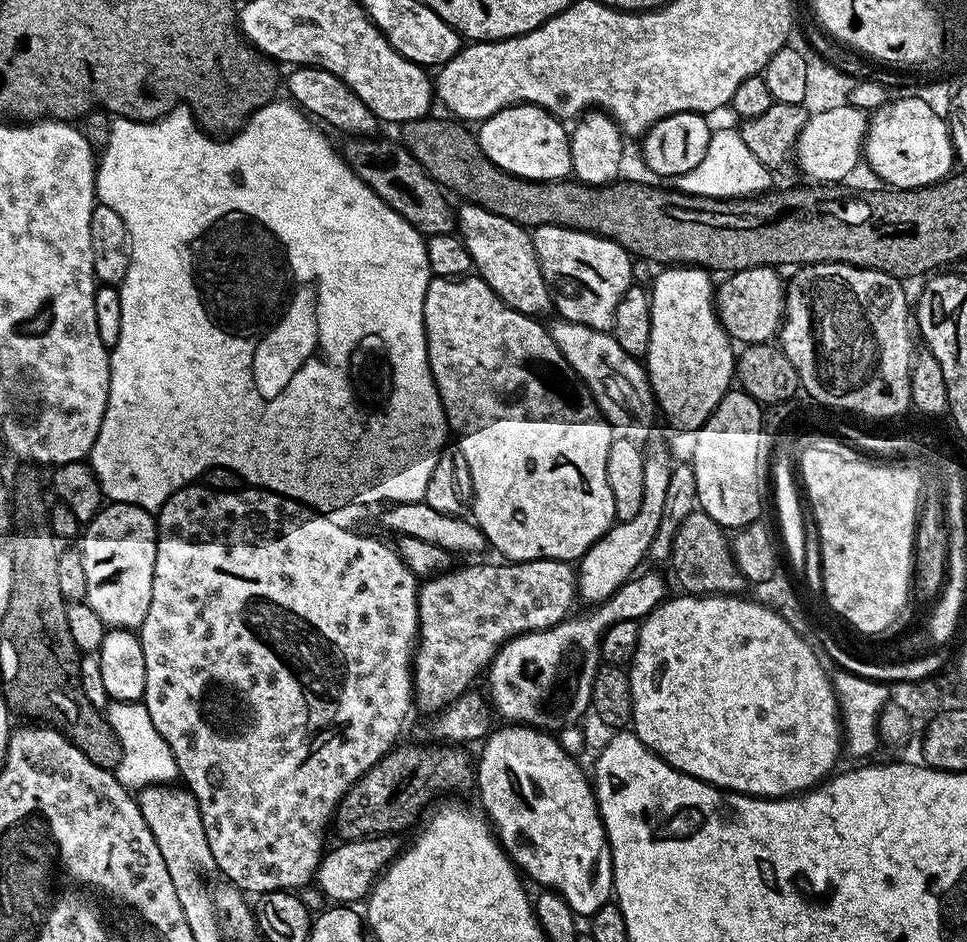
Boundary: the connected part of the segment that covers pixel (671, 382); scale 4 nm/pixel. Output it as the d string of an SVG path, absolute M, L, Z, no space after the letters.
M668 266L657 272L660 273L656 281L650 284L652 325L646 357L648 381L659 415L665 416L674 427L692 434L696 429L703 428L718 402L733 387L738 356L735 351L732 353L734 341L716 315L713 277L705 269L691 266Z

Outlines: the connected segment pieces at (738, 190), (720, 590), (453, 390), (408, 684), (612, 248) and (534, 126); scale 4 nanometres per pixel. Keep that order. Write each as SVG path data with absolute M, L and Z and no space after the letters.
M728 128L713 131L710 146L706 146L706 158L686 174L675 177L674 184L679 191L691 196L709 196L715 200L734 200L759 196L771 189L773 173L742 142L739 131Z
M692 511L674 534L670 569L690 596L734 596L745 591L746 581L732 553L729 533L710 514Z
M475 274L463 278L447 280L441 276L428 281L426 298L424 299L424 329L428 339L428 361L440 401L444 407L444 417L448 420L451 435L456 435L455 447L460 449L462 458L466 458L466 466L470 466L470 478L474 482L471 515L474 522L482 530L485 541L501 552L501 557L512 562L522 560L567 560L579 561L584 552L598 538L608 533L616 520L614 510L614 494L610 494L610 482L606 482L606 458L610 454L610 446L614 439L614 429L603 416L594 402L592 393L580 380L580 376L562 358L558 346L554 346L552 333L547 327L540 325L539 319L522 314L518 310L508 308L486 286L486 282Z
M189 486L179 488L164 505L158 509L156 516L156 557L154 558L154 586L150 594L150 610L146 610L146 618L138 630L142 642L142 658L146 658L146 686L142 703L150 714L150 722L154 722L154 730L166 738L170 750L176 759L176 770L183 787L191 792L198 802L198 810L202 814L202 830L206 834L206 842L210 842L210 854L215 871L220 871L229 885L235 885L244 894L259 894L262 892L282 892L285 890L301 890L307 884L311 885L316 879L316 871L326 851L324 831L330 828L346 790L366 774L366 770L374 767L387 752L391 752L394 745L401 739L400 731L404 728L404 719L408 711L414 708L414 685L412 683L412 666L414 663L414 649L418 639L418 577L404 564L400 553L391 543L375 540L372 536L359 536L340 524L331 520L331 515L323 511L309 508L298 500L289 496L280 496L276 492L269 492L255 486L244 486L237 491L216 491L207 486Z
M543 224L532 232L534 250L542 266L542 274L554 297L554 308L563 319L582 322L591 328L611 329L614 310L622 302L622 294L633 287L633 257L618 242L595 236L593 232L579 232L577 228L563 228L557 224Z
M515 104L504 108L483 121L479 128L478 139L490 162L510 174L527 180L562 180L571 173L569 129L539 104Z

